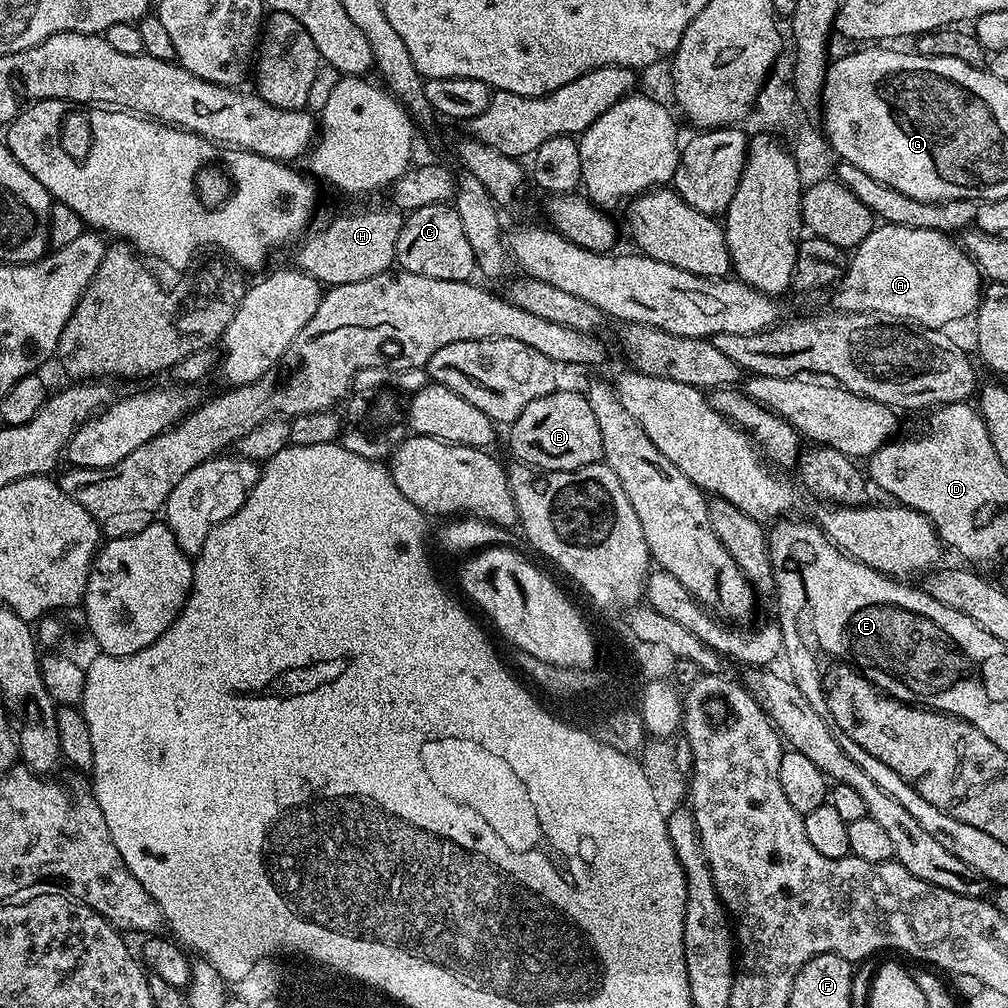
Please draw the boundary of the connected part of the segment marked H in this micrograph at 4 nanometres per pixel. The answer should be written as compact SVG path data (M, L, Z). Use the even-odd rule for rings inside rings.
M395 206L388 208L356 208L353 212L344 212L336 216L325 228L316 233L305 235L299 241L300 249L296 252L295 267L310 274L324 286L349 284L350 282L366 282L366 278L374 278L374 274L389 271L396 264L396 247L398 234L404 225L405 213Z

